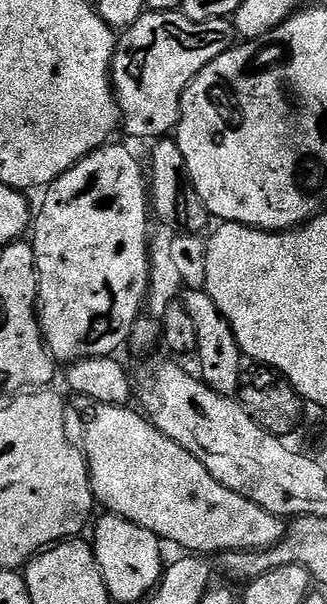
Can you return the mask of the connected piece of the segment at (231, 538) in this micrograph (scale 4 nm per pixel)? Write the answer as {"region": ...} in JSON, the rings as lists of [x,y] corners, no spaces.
{"region":[[[101,405],[94,411],[87,430],[83,433],[81,448],[87,459],[91,476],[91,490],[107,513],[129,519],[160,542],[172,541],[191,555],[222,555],[240,551],[270,551],[283,539],[284,518],[267,513],[257,503],[229,491],[185,447],[173,443],[161,430],[155,428],[142,412],[121,405]]]}

